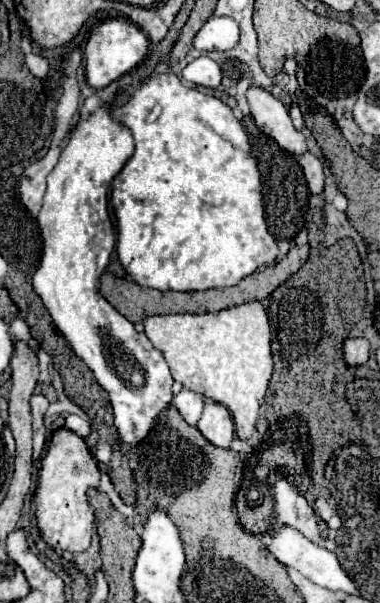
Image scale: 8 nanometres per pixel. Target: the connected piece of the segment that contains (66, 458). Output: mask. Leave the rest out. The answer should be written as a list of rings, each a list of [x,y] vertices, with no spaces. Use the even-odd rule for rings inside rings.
[[[61,427],[53,433],[53,439],[47,447],[45,457],[41,459],[39,489],[35,495],[37,505],[37,525],[41,537],[57,553],[85,551],[91,543],[95,529],[95,513],[87,503],[87,489],[99,485],[99,467],[93,455],[89,453],[85,441],[73,431]]]

